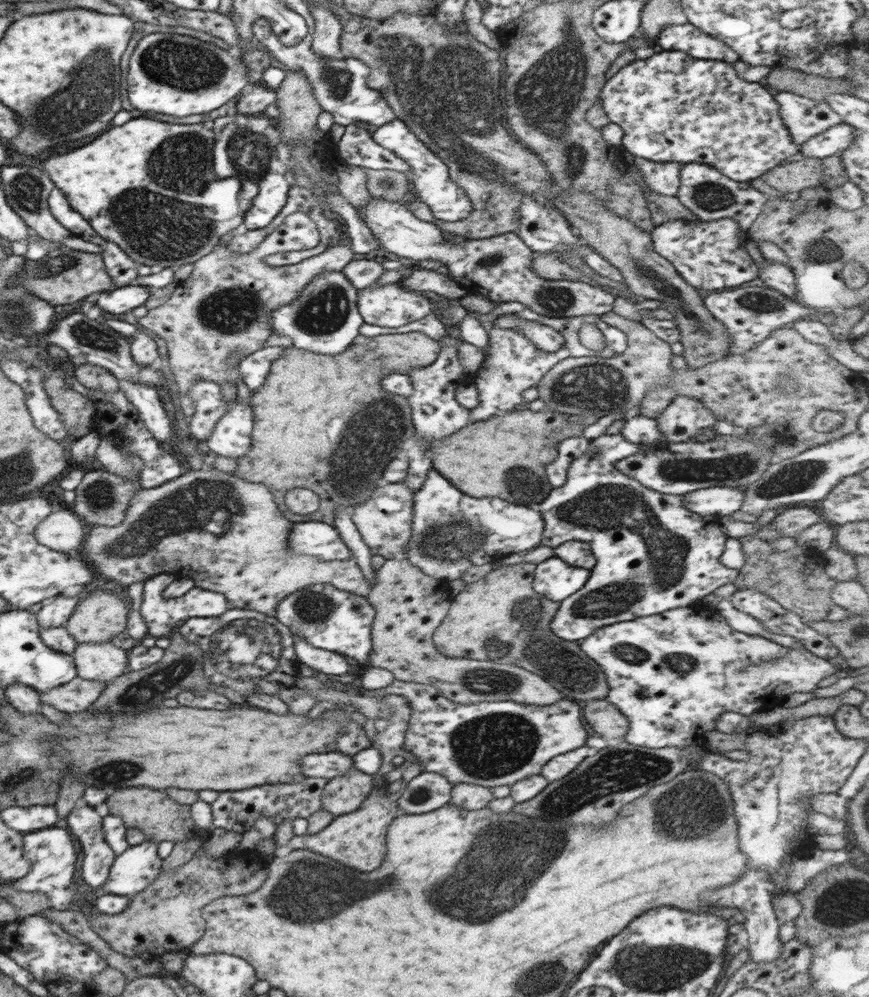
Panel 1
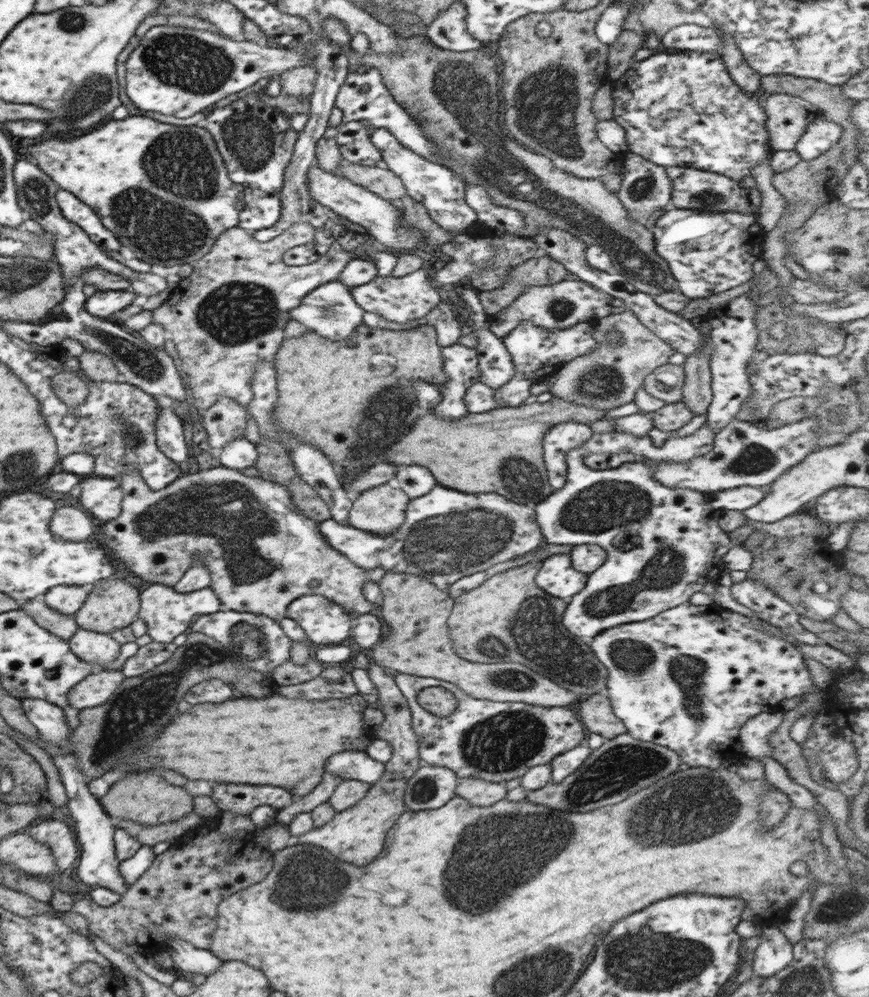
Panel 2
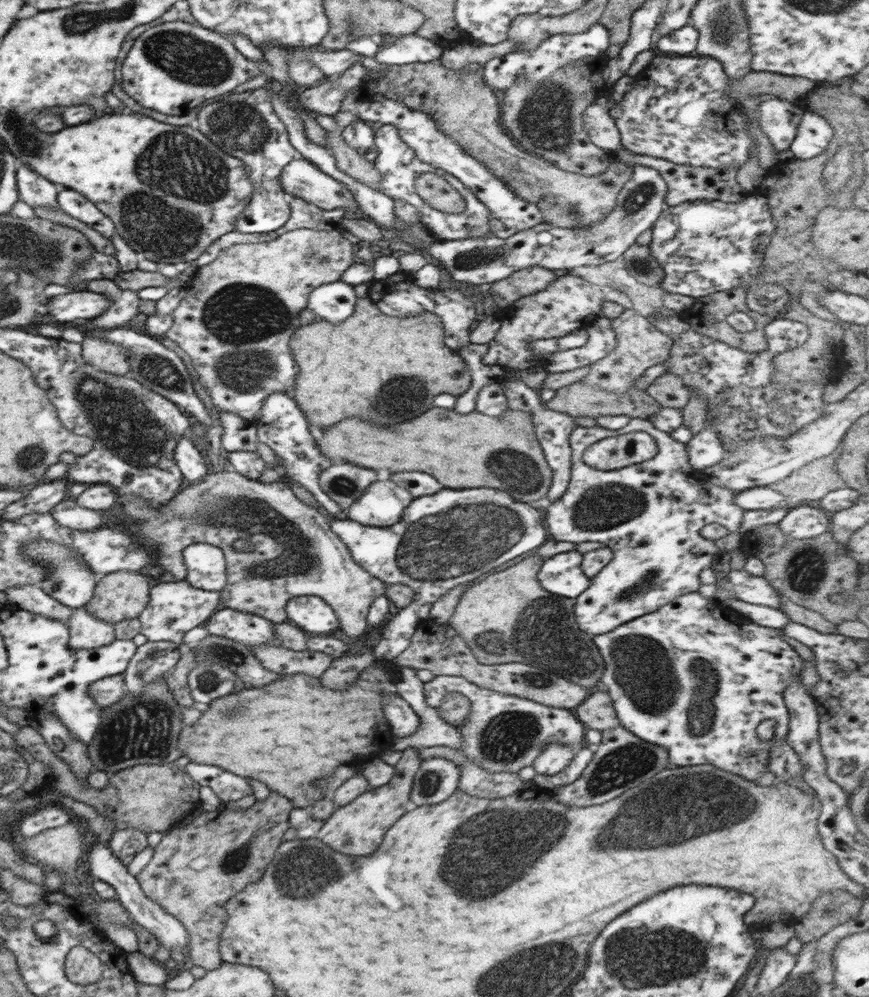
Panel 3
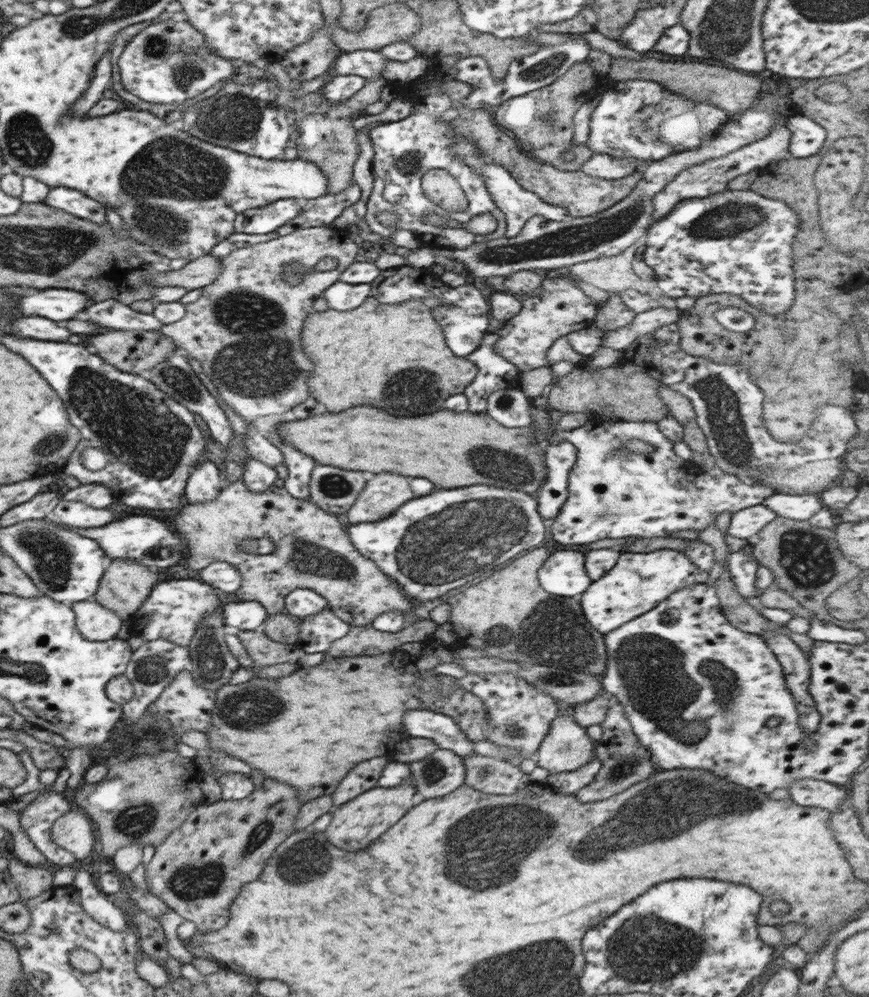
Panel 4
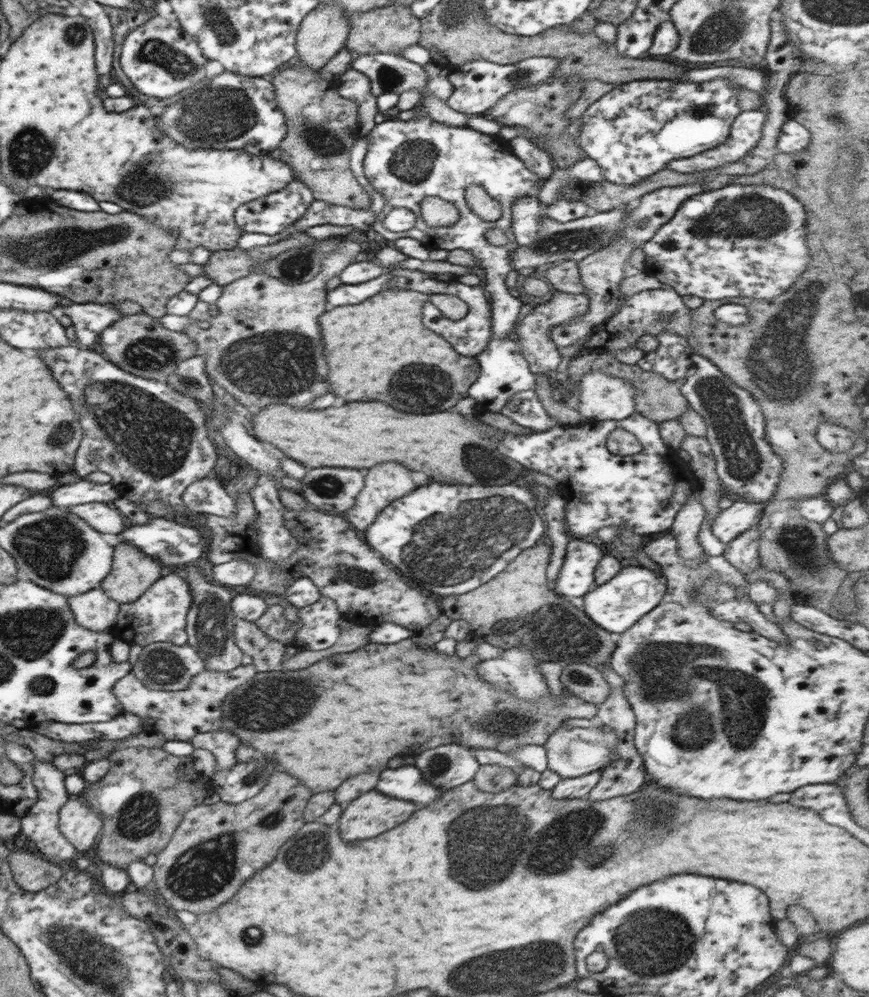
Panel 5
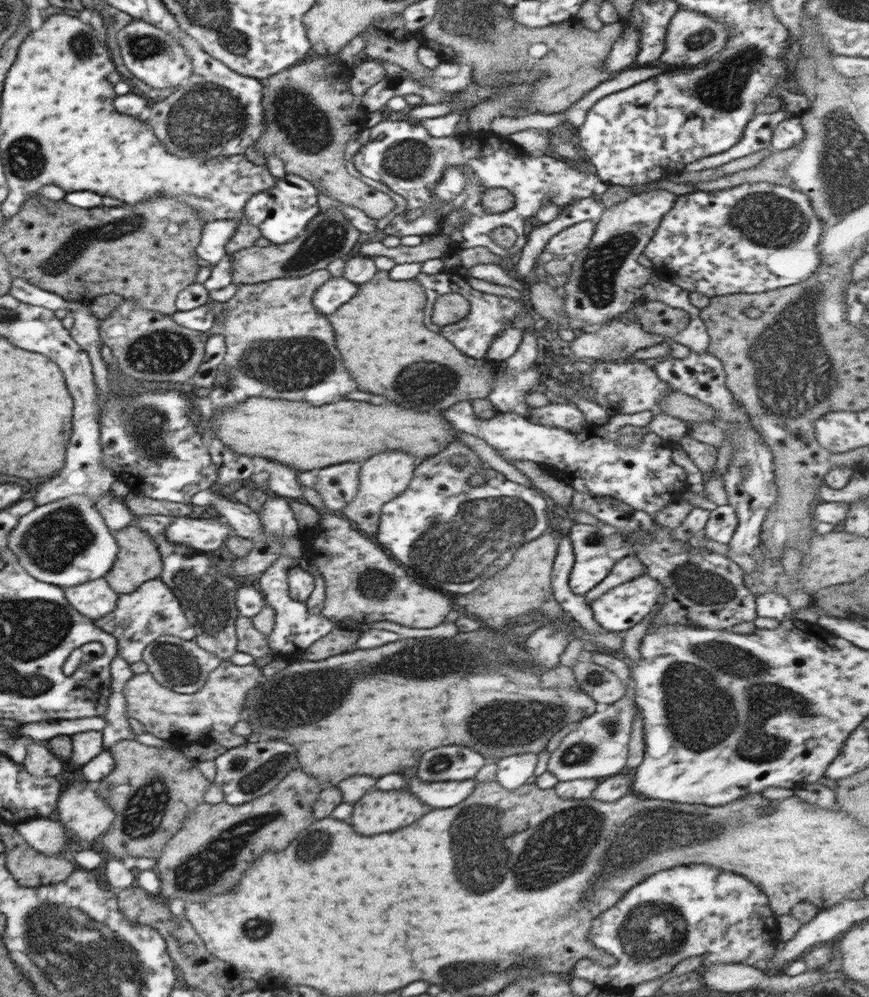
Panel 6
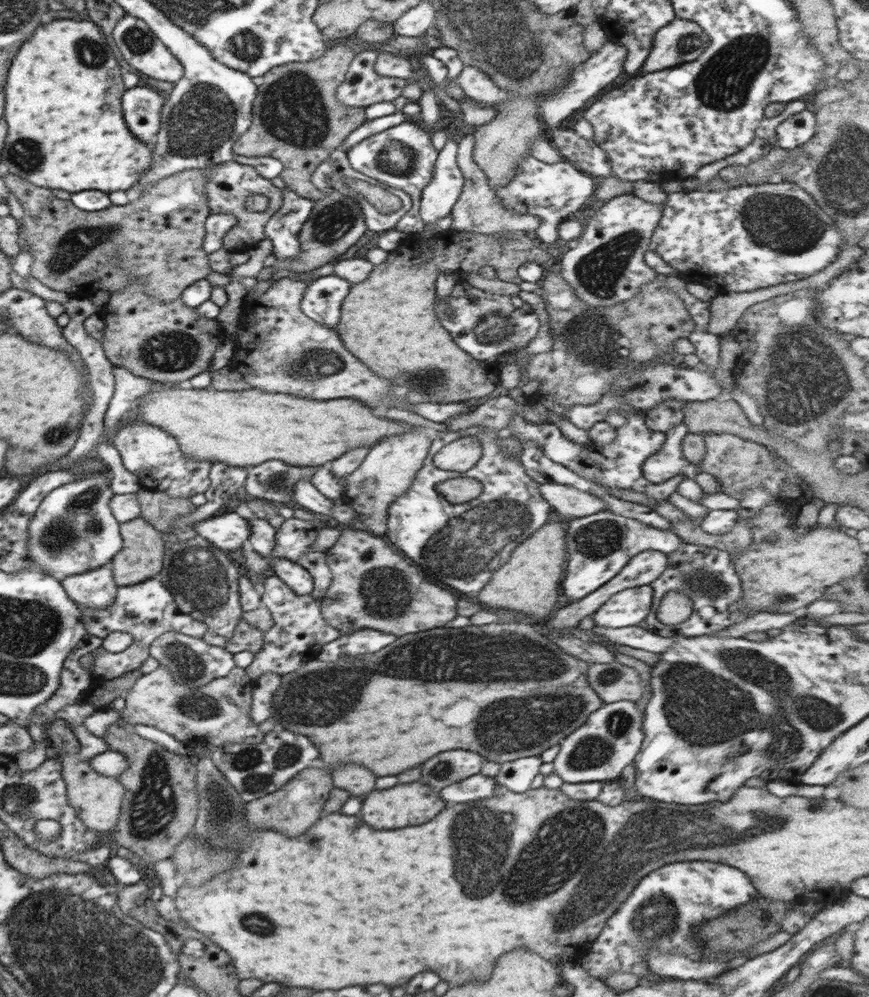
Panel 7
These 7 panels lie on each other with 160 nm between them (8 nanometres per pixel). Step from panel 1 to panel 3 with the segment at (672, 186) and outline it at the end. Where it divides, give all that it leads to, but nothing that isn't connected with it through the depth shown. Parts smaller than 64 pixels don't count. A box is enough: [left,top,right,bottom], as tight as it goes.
[427,165,668,284]

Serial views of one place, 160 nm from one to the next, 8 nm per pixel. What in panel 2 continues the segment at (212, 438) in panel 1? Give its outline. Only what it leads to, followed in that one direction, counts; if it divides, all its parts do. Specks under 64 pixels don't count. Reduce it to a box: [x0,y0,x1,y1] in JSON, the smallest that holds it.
[214,436,257,471]

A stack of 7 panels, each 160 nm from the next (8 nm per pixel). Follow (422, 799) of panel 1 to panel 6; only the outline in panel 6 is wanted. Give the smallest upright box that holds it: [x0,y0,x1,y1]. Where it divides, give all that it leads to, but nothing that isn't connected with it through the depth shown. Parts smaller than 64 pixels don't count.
[415,746,485,782]

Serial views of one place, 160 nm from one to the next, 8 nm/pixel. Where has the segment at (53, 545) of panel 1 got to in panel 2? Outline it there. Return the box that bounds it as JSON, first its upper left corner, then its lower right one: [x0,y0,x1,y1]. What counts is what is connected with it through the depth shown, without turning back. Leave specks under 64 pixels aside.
[48,506,93,542]

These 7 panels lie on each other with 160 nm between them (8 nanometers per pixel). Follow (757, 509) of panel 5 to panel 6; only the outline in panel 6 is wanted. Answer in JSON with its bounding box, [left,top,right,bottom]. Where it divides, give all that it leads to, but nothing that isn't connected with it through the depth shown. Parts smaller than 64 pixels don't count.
[702,504,737,544]

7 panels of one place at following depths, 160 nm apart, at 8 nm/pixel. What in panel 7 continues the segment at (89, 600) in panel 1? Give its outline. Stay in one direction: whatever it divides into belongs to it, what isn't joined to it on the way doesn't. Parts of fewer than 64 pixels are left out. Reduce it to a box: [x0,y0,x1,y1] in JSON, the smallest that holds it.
[108,517,164,586]

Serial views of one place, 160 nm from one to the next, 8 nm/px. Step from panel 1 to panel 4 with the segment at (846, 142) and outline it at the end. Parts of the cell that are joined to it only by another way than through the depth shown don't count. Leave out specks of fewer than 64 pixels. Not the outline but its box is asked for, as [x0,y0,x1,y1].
[785,115,825,157]

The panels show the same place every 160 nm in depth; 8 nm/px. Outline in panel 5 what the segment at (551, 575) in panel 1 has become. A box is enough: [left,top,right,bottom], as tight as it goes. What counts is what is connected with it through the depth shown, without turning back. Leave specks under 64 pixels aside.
[553,539,606,597]

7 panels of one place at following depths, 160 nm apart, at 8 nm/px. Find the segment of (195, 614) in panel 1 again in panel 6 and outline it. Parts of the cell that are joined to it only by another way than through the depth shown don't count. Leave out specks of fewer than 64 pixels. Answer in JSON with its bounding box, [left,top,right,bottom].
[92,578,196,664]

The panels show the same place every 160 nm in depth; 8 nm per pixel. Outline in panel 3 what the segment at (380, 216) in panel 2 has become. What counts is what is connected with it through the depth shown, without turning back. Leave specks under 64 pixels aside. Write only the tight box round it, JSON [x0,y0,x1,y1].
[280,159,360,210]

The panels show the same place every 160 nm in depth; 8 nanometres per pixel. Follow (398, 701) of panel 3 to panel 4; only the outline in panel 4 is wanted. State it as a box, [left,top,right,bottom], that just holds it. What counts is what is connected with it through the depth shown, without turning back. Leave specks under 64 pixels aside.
[403,710,472,758]

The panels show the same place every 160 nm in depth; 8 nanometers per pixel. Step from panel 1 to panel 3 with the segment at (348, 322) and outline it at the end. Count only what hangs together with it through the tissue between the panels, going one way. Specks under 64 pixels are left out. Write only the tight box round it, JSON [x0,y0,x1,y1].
[305,281,356,325]

